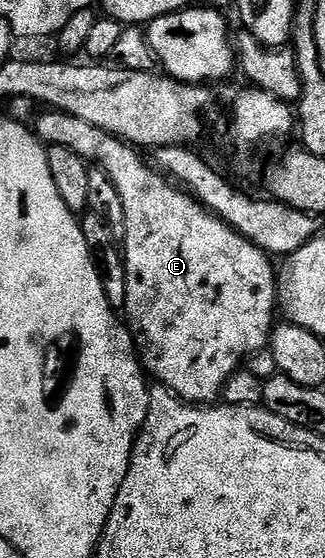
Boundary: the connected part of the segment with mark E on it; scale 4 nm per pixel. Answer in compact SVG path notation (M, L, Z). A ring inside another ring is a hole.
M47 109L46 114L39 113L32 129L47 147L63 146L72 152L76 152L87 163L97 164L102 173L106 175L108 181L116 184L116 192L120 192L122 201L121 221L126 221L126 246L124 245L124 261L126 264L126 279L128 280L128 296L126 297L126 309L124 311L124 321L134 338L134 349L138 352L138 361L141 362L143 371L151 379L166 385L165 389L169 393L179 397L184 402L191 404L214 404L219 401L226 381L245 363L251 354L258 350L267 349L270 345L270 336L276 325L276 303L278 300L278 280L276 277L276 266L273 266L271 255L266 254L259 246L249 242L244 236L240 236L224 220L220 220L210 213L193 194L185 189L179 188L171 182L165 174L158 173L153 165L147 164L137 149L128 142L123 142L121 138L88 124L88 120L80 120L80 116L68 116L59 110Z

